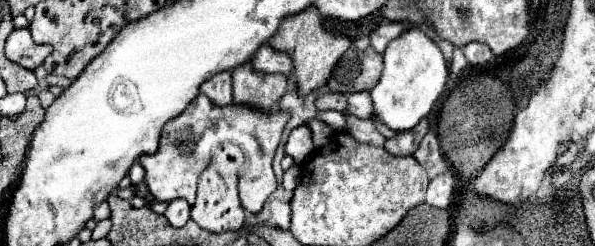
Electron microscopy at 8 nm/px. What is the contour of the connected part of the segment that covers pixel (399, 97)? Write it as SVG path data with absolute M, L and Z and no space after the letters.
M406 29L400 37L390 41L384 51L384 73L378 85L370 91L374 113L394 131L408 131L426 117L434 101L442 95L448 81L448 63L438 45L420 29Z

